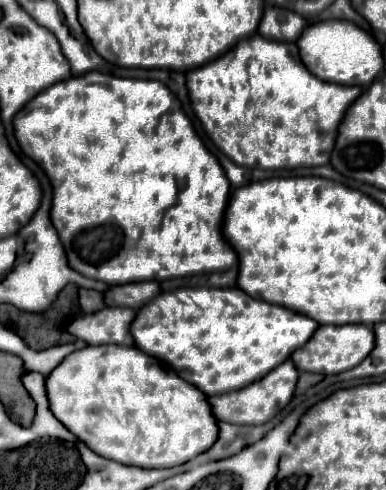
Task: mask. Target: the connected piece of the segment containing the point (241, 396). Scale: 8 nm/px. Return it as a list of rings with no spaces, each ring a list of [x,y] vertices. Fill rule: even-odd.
[[[287,360],[287,364],[279,364],[279,368],[263,376],[263,380],[257,380],[255,384],[249,384],[239,392],[225,392],[223,396],[211,396],[207,398],[207,402],[217,420],[227,420],[229,424],[263,424],[269,418],[273,418],[291,400],[297,384],[297,376],[299,374],[295,366],[291,364],[291,360]]]

